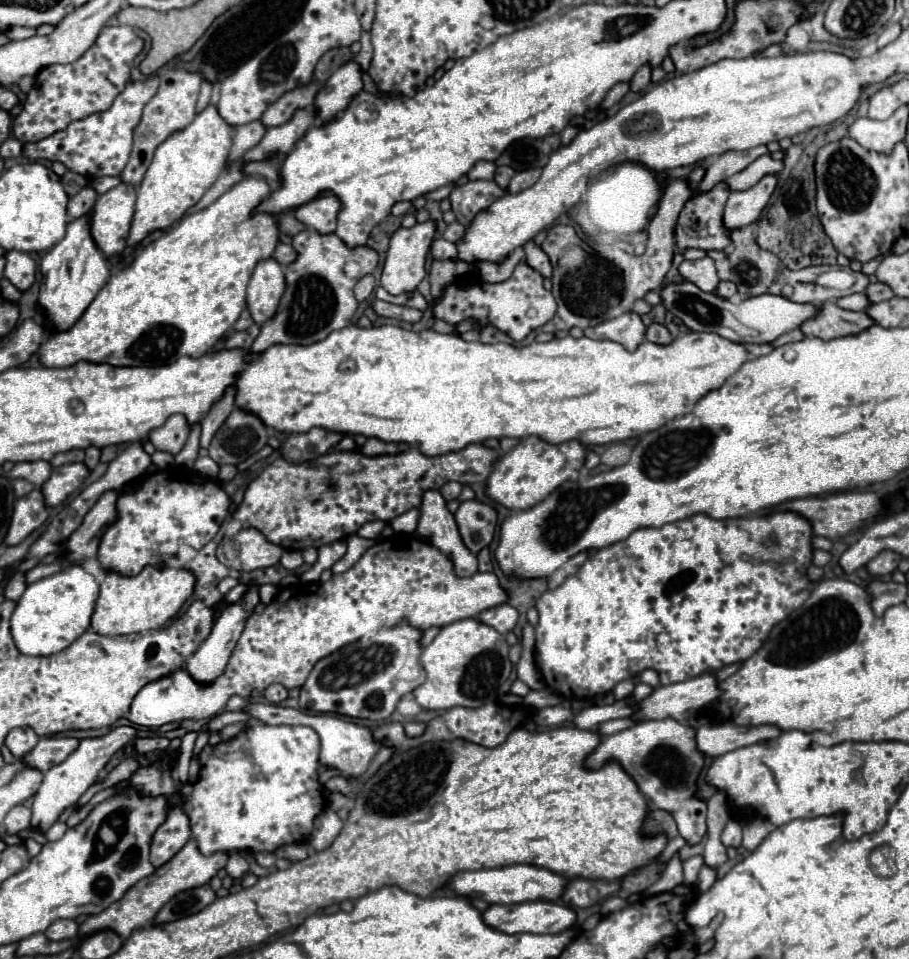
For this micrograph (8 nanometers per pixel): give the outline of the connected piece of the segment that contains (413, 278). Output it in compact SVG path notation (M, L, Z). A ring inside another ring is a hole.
M425 222L425 224L415 224L413 228L399 228L389 244L387 250L387 258L383 264L383 272L381 272L381 286L397 296L397 294L407 294L413 292L421 280L425 278L425 260L427 260L427 248L431 246L431 240L435 236L435 222Z

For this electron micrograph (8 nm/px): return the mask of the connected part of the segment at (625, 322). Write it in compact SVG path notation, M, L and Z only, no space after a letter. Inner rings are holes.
M629 312L619 318L607 320L595 328L587 328L585 336L595 340L611 340L621 344L625 350L635 352L637 346L645 340L645 324L635 312Z

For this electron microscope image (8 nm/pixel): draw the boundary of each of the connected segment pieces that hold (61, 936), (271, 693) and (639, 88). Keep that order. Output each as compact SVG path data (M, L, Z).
M57 920L45 930L45 936L49 940L71 940L77 936L77 922L75 920Z
M271 684L271 686L265 690L265 698L267 698L271 704L281 704L281 702L287 698L287 688L281 686L281 684Z
M643 66L637 70L637 74L631 80L631 92L643 92L651 82L651 68Z

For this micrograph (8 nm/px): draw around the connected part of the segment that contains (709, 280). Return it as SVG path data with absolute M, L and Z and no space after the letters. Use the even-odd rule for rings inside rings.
M707 256L701 260L683 260L679 266L679 274L683 276L683 280L697 284L697 288L701 288L703 292L715 292L719 284L715 262Z

